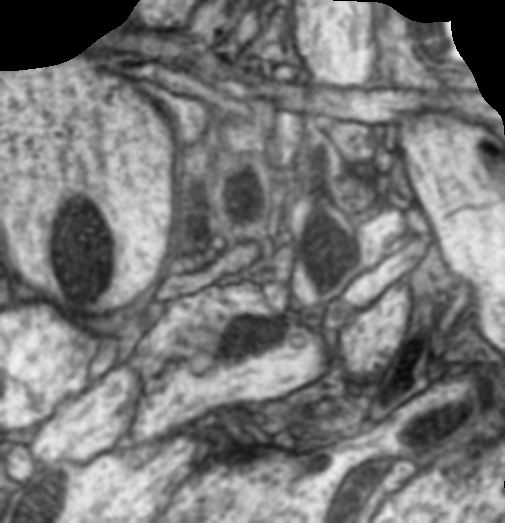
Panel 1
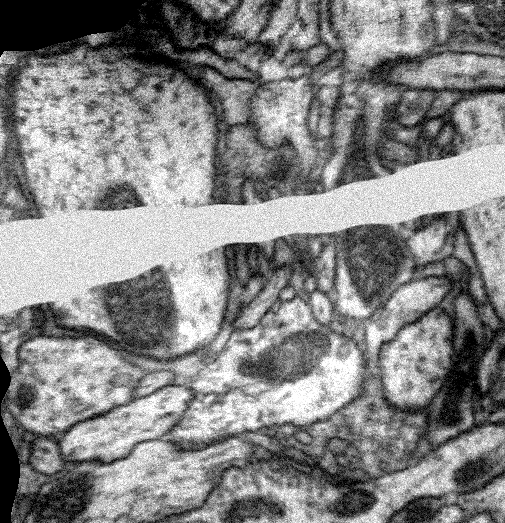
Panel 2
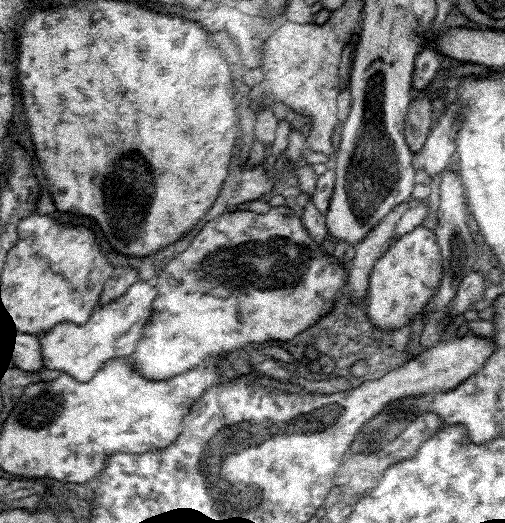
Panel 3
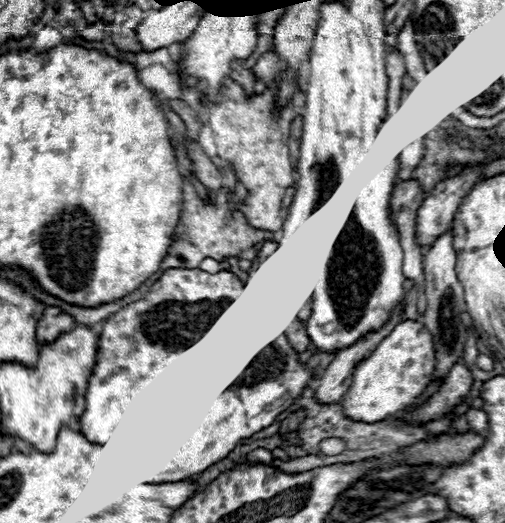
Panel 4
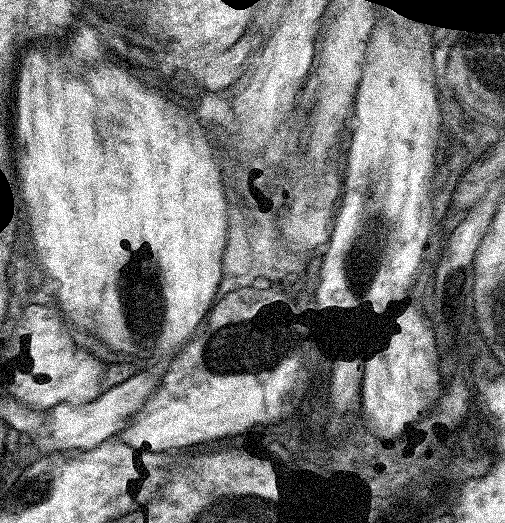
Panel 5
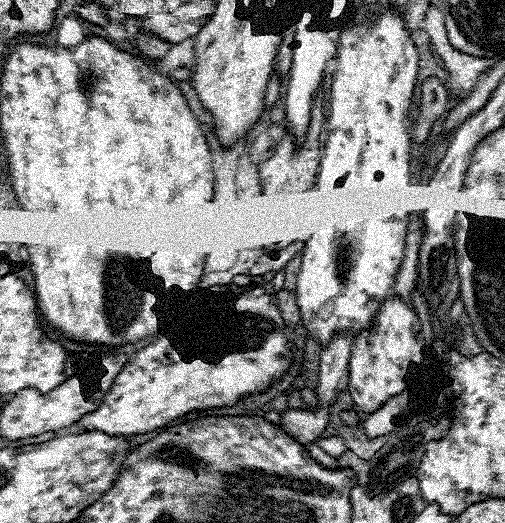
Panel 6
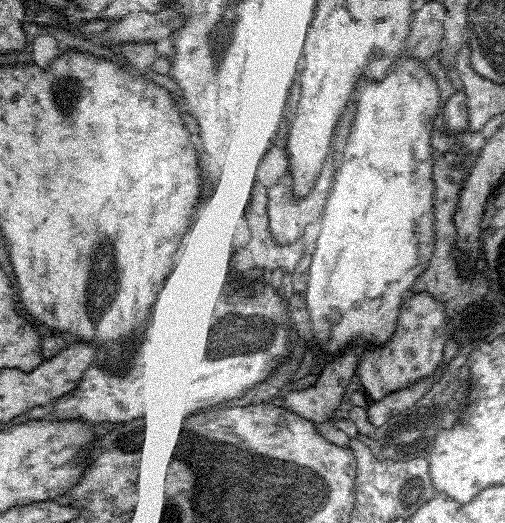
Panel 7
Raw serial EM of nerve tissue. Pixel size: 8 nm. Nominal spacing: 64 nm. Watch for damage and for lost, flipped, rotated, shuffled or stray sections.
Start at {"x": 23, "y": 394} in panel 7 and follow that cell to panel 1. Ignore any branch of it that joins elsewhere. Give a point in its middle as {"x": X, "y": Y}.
{"x": 80, "y": 429}

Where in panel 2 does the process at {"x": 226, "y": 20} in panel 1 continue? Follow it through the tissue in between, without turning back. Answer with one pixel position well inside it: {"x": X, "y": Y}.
{"x": 249, "y": 21}

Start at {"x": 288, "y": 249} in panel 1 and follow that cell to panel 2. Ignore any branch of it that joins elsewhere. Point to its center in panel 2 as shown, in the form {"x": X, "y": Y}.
{"x": 325, "y": 268}

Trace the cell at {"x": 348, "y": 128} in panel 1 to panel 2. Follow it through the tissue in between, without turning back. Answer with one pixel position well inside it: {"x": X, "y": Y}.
{"x": 414, "y": 104}

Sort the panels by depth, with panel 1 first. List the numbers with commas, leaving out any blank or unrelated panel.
1, 2, 3, 4, 5, 6, 7

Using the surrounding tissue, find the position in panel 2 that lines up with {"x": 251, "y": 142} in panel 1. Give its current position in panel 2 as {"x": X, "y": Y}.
{"x": 291, "y": 115}

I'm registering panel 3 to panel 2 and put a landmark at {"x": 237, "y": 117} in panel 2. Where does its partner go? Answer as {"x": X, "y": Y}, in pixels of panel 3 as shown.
{"x": 262, "y": 64}

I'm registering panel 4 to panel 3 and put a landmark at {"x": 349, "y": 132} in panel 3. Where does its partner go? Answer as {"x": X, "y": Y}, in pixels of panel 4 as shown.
{"x": 299, "y": 210}

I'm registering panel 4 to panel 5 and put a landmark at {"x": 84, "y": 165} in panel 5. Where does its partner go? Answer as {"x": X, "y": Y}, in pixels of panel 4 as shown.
{"x": 30, "y": 133}

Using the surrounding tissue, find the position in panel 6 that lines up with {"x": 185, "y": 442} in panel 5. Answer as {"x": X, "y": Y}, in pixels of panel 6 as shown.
{"x": 163, "y": 419}

